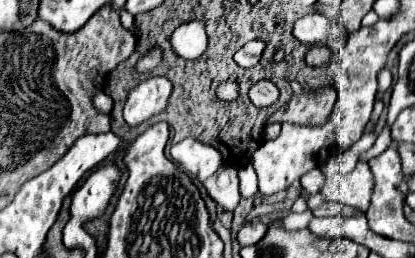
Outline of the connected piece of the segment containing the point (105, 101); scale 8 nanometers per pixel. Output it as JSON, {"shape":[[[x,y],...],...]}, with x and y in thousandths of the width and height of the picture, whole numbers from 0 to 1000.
{"shape":[[[236,357],[236,364],[227,372],[227,411],[231,411],[241,434],[265,442],[270,419],[275,419],[275,388],[270,388],[255,357]]]}

